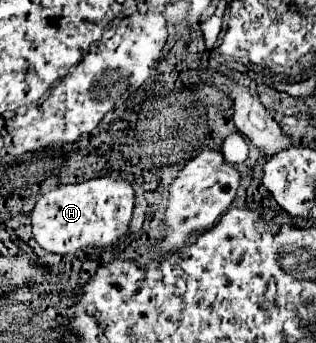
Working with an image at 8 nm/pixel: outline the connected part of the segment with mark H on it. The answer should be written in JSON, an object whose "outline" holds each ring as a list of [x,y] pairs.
{"outline":[[[93,178],[81,184],[57,186],[41,196],[31,212],[33,236],[41,248],[53,254],[75,254],[81,248],[103,248],[125,236],[131,222],[135,194],[129,182]]]}

